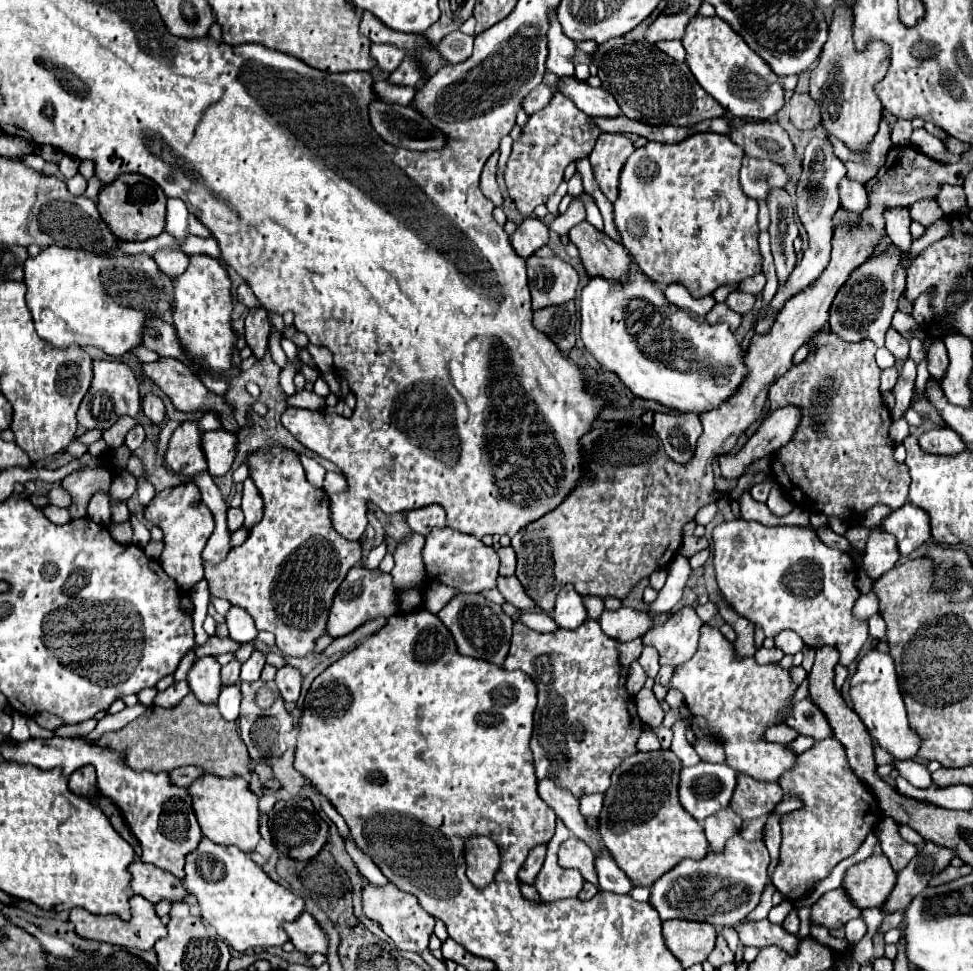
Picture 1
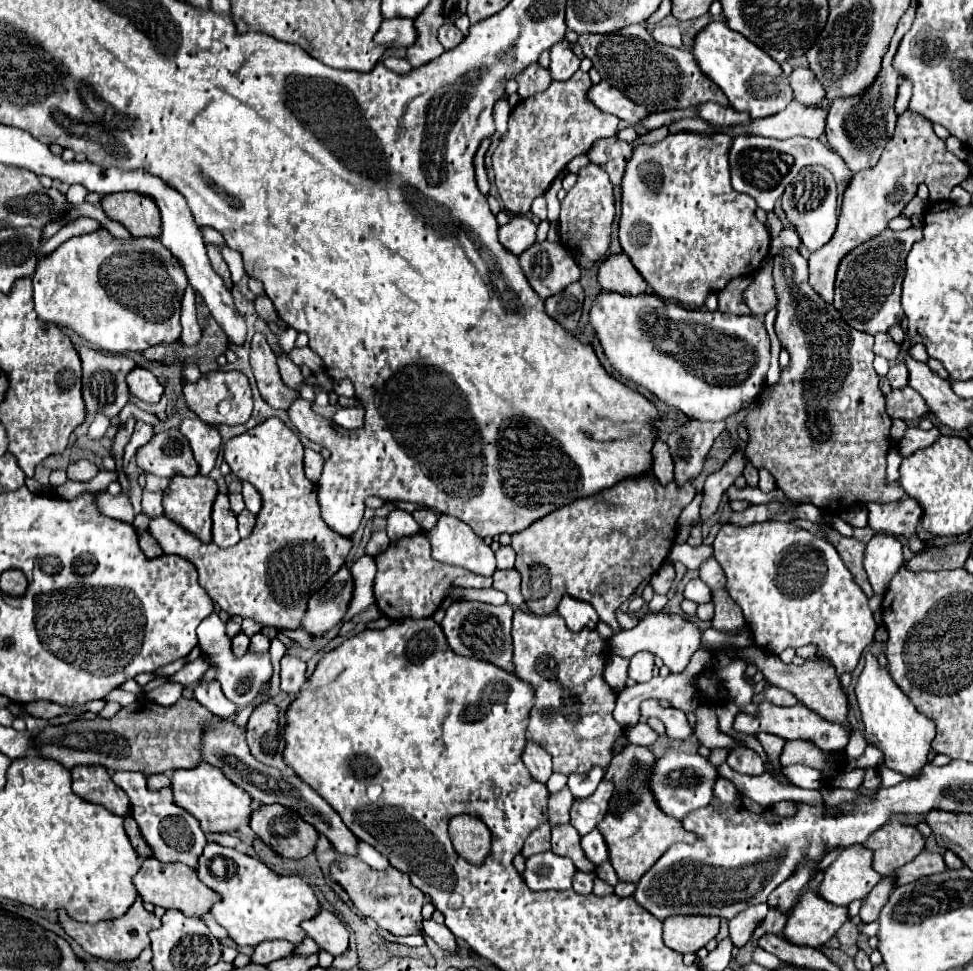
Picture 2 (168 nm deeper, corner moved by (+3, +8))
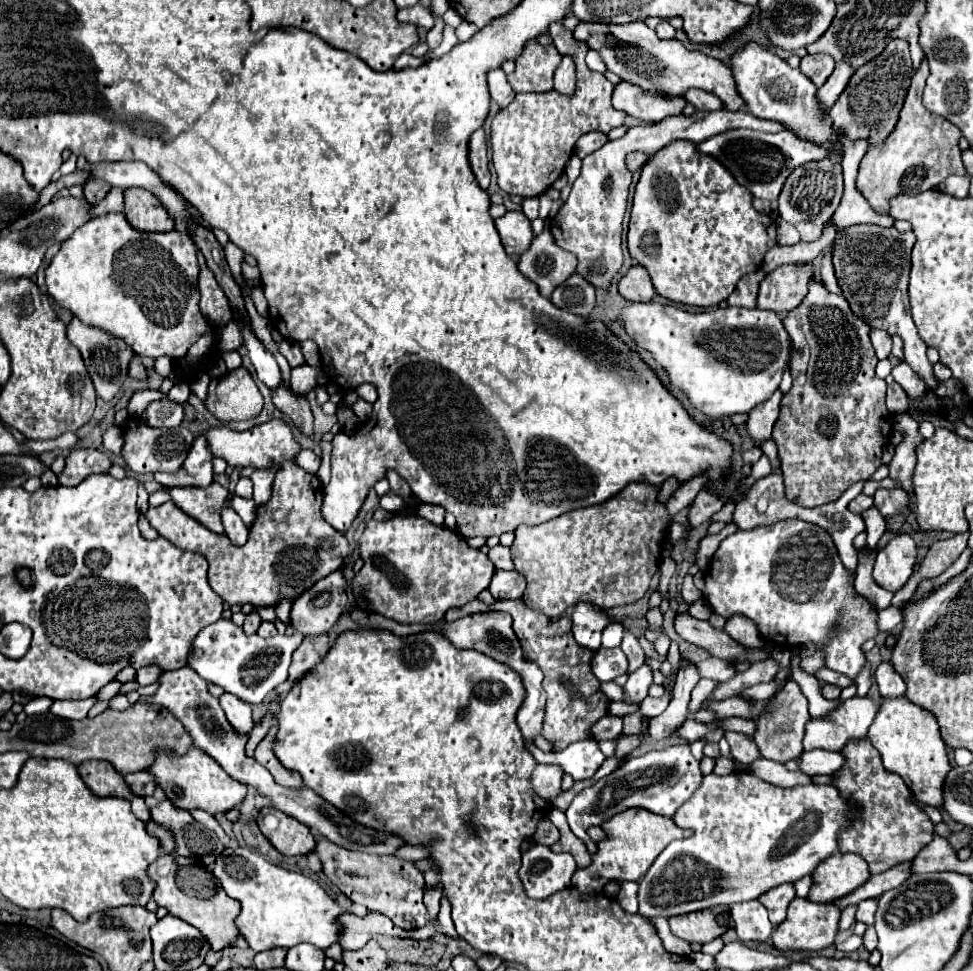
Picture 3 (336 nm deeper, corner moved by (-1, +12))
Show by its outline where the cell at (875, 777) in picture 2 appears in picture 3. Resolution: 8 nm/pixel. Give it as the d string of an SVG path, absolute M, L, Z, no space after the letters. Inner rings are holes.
M868 739L846 745L842 755L846 757L846 763L840 771L834 773L834 785L842 789L842 793L850 793L850 797L854 795L854 799L860 801L862 821L858 821L854 829L842 833L840 851L862 855L870 865L870 873L882 873L902 861L914 859L918 851L932 841L934 825L928 815L910 801L910 789L902 777L884 769L880 753L870 745Z

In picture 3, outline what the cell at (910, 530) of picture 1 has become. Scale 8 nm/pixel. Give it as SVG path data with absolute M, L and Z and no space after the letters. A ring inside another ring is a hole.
M878 489L874 495L874 507L882 513L884 519L898 517L898 515L908 515L908 505L910 497L904 489Z

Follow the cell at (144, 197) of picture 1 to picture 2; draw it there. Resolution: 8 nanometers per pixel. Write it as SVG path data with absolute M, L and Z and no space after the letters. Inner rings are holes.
M110 193L102 197L108 217L120 221L132 237L158 237L160 213L154 201L140 193Z

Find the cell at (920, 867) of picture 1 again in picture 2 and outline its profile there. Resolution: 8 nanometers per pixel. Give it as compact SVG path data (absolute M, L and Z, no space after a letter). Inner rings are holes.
M886 877L882 879L862 901L862 907L860 907L860 919L864 923L872 923L878 919L878 913L882 911L882 905L888 901L888 895L890 891L894 889L894 879L892 877Z

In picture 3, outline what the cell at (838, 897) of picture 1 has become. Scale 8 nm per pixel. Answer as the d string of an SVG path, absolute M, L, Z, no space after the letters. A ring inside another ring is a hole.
M806 897L794 899L788 907L786 921L782 921L776 927L776 931L772 933L774 947L778 947L782 951L820 951L824 947L830 947L838 933L840 913L842 913L842 909L834 903L814 903Z

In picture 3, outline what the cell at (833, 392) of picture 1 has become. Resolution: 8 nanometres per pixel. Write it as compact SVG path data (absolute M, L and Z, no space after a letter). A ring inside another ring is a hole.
M810 279L802 303L782 319L790 335L792 387L782 397L780 417L774 423L772 439L778 447L786 499L802 507L818 507L838 499L850 485L868 481L882 465L882 449L890 441L892 413L886 409L886 381L874 373L878 357L870 341L870 327L858 319L842 295L830 293L822 283Z

